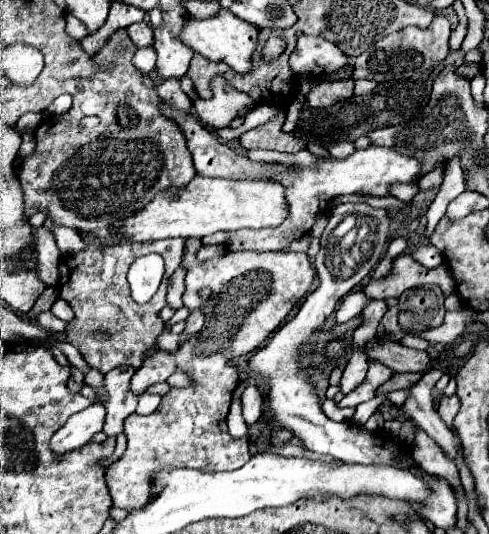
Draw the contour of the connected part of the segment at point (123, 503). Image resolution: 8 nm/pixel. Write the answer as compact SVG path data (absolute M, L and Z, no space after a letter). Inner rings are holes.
M199 238L187 239L181 265L187 267L187 291L183 301L191 311L203 309L203 329L189 335L181 343L179 351L155 353L153 357L147 357L131 379L131 391L135 391L135 395L145 393L155 383L165 383L175 371L187 373L195 387L171 387L163 395L163 401L155 413L147 417L129 415L125 419L123 433L127 437L127 451L119 461L109 465L105 473L113 507L127 511L143 507L143 503L149 501L151 473L155 469L191 467L199 471L227 471L239 469L247 463L247 459L251 459L247 437L231 437L225 423L233 391L239 383L238 371L229 370L228 361L259 349L261 343L279 327L291 307L305 297L315 279L315 271L305 253L241 251L199 261L196 254L202 245ZM203 287L213 291L207 305L201 305L199 297Z

